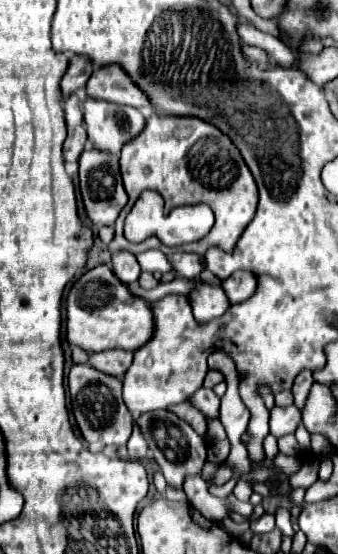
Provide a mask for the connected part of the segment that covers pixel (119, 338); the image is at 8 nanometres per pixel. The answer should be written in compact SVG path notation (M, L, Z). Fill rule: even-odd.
M98 265L86 271L70 289L68 295L68 341L86 351L98 353L106 349L136 351L152 339L154 311L150 301L130 293L128 283L122 283L108 265Z

